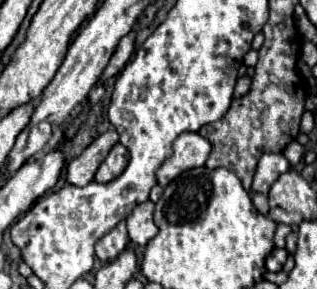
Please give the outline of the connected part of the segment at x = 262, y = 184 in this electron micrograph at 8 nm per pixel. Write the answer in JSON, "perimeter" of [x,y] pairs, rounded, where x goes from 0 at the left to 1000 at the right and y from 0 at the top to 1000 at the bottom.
{"perimeter":[[[826,533],[826,547],[814,554],[814,581],[808,581],[808,609],[789,664],[845,671],[852,644],[902,588],[915,588],[915,561],[896,547],[896,533]]]}

